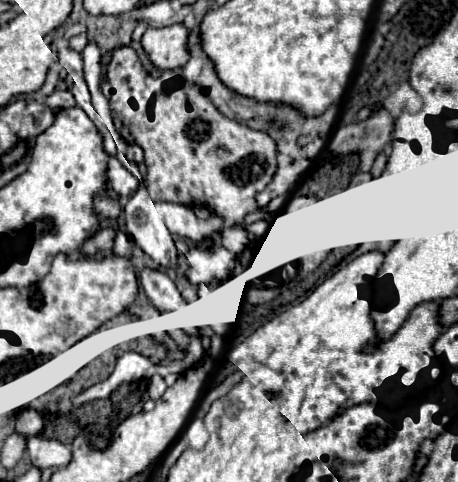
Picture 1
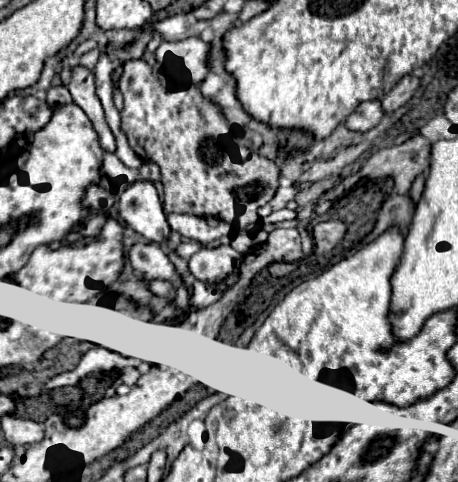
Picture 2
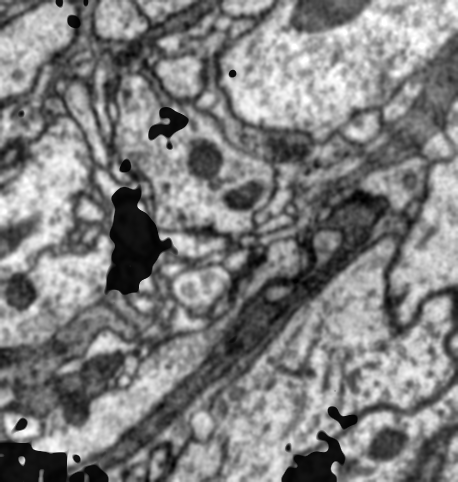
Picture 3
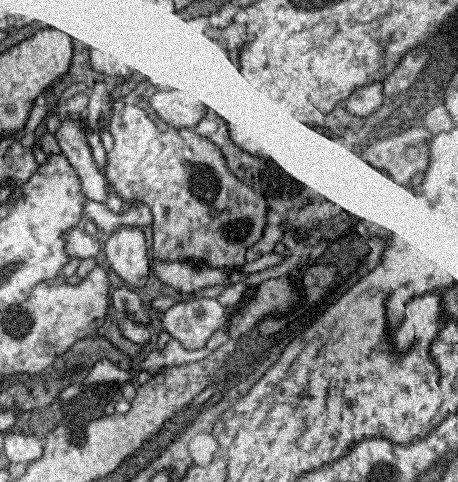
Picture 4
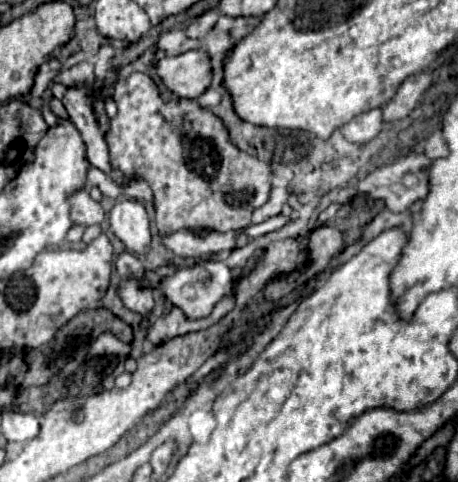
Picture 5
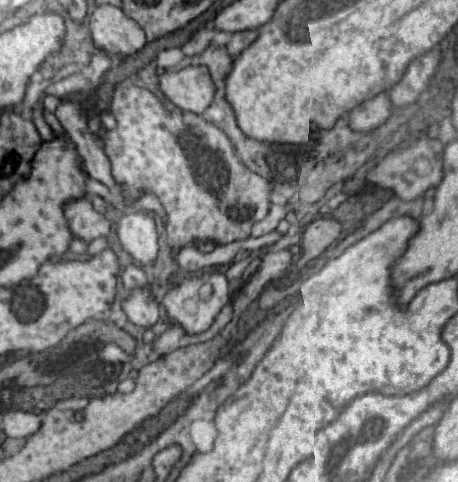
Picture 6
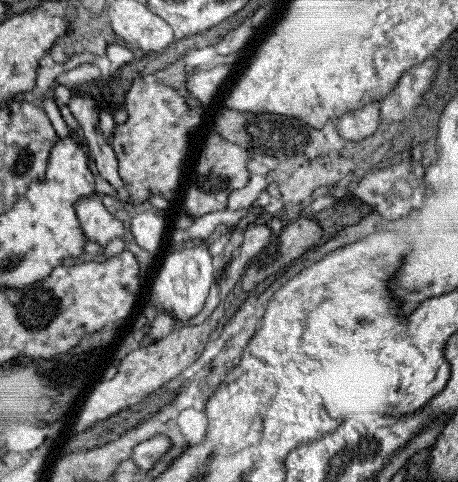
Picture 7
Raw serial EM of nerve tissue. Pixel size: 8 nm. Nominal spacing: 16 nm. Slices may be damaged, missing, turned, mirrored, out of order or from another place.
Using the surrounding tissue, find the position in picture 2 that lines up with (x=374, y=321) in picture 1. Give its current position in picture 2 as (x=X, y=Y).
(x=389, y=324)

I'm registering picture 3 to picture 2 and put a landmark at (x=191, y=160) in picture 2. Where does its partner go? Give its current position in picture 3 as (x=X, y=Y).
(x=184, y=173)

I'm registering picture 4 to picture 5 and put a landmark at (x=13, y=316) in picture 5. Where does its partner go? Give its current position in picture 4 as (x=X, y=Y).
(x=11, y=344)

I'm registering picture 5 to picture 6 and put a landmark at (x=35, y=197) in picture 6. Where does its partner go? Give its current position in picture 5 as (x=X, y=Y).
(x=38, y=185)

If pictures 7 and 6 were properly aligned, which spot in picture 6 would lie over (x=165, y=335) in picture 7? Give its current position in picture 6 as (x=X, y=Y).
(x=172, y=350)

